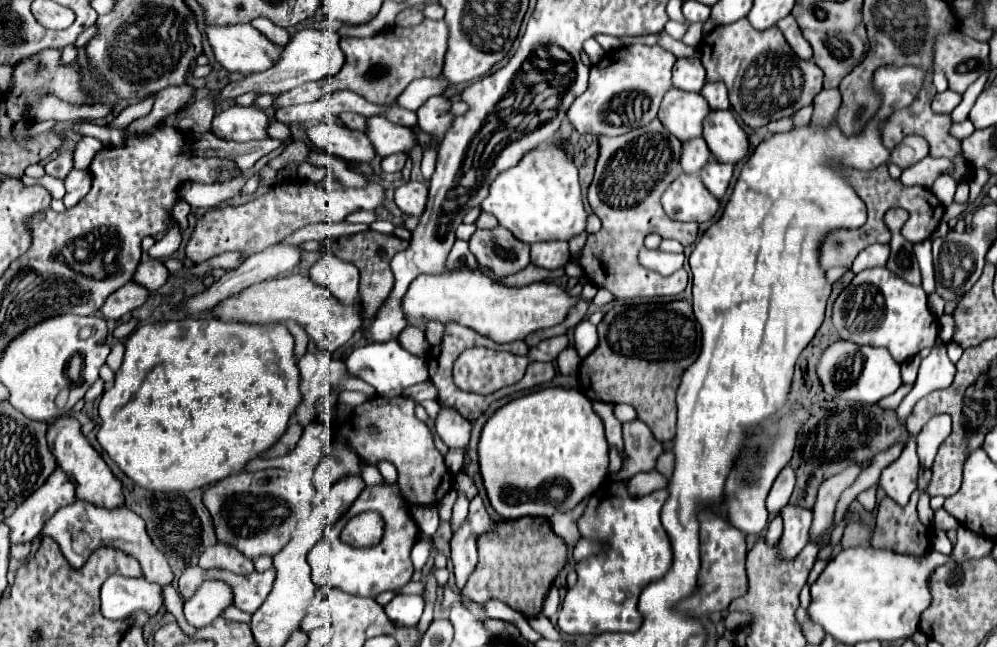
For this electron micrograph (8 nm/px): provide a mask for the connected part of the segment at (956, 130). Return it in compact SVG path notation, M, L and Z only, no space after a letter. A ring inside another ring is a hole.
M969 119L964 120L964 122L953 123L952 134L958 138L958 140L962 140L962 138L966 138L966 136L970 136L972 132L974 132L974 126L972 126L972 122Z

